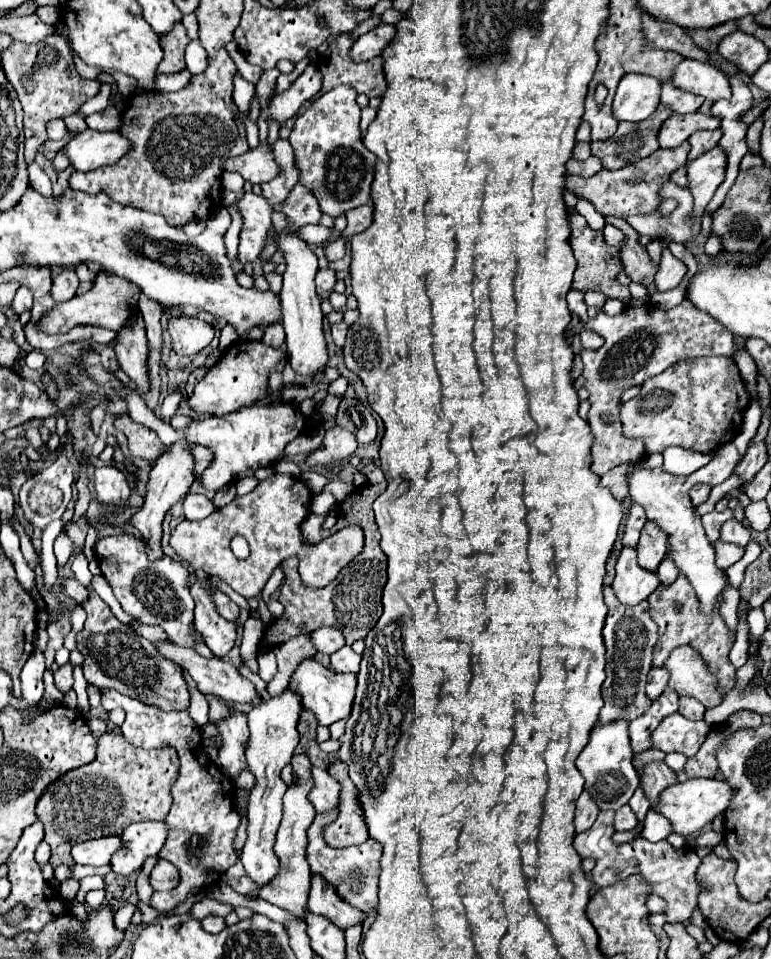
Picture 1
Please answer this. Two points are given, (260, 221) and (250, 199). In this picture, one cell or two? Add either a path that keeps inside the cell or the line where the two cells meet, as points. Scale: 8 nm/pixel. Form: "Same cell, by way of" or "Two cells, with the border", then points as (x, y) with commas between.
Same cell, by way of (258, 217)

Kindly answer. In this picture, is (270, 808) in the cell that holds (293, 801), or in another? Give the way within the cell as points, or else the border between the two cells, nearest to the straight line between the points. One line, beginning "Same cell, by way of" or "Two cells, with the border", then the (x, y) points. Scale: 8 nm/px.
Two cells, with the border (261, 887), (269, 884), (270, 880), (278, 873), (279, 862), (278, 857), (274, 854), (273, 847), (283, 818), (283, 797), (290, 786)

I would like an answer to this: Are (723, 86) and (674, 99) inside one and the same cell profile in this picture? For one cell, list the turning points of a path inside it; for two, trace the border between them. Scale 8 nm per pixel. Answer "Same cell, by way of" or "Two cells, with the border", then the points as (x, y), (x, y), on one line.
Two cells, with the border (669, 80), (674, 85), (674, 88), (689, 92), (690, 94), (695, 94), (696, 96), (705, 98), (705, 100)

